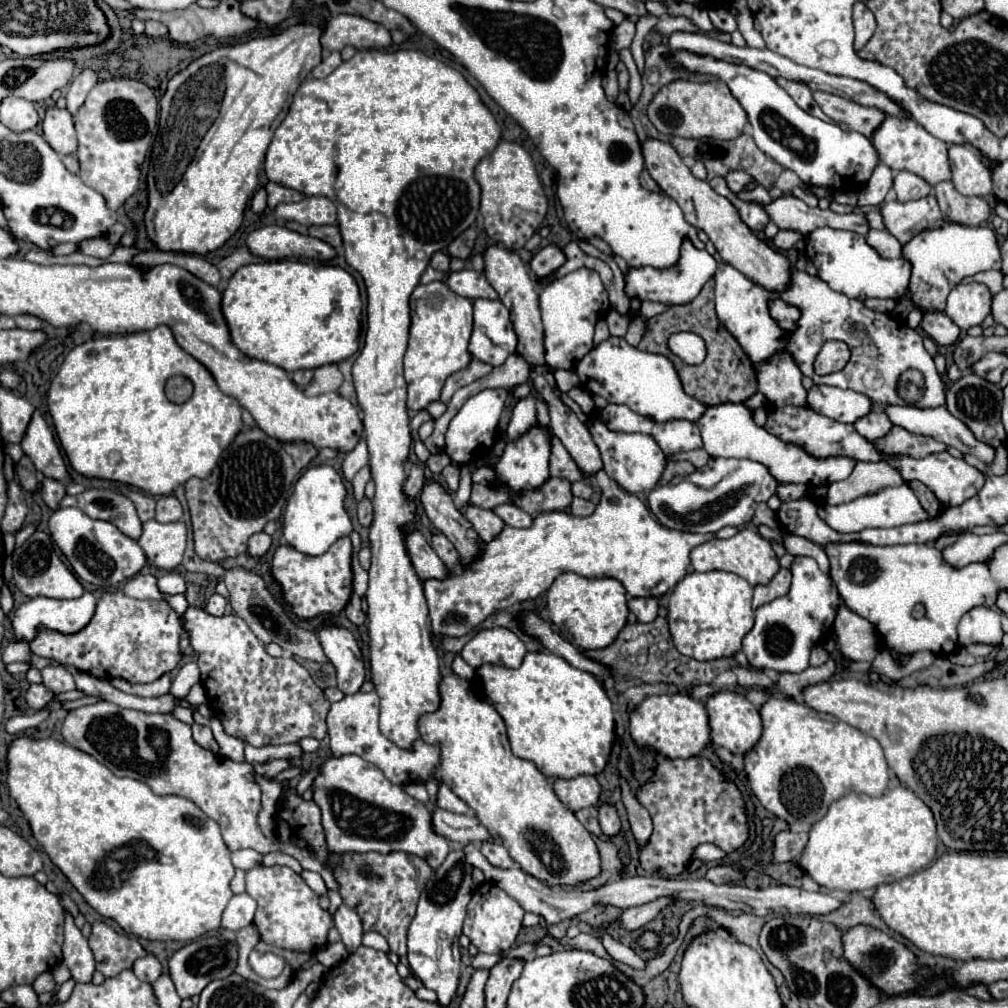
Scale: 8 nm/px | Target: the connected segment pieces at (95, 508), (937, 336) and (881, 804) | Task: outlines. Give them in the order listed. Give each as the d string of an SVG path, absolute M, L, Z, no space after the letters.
M87 489L75 497L65 495L59 503L61 507L83 509L91 519L111 521L127 537L141 535L141 521L137 517L135 505L129 497L111 489Z
M925 311L921 327L937 345L953 345L959 337L959 327L945 313Z
M899 785L881 797L869 797L865 793L847 793L835 801L827 815L819 819L809 831L809 843L799 859L807 875L811 875L819 885L841 891L863 891L875 889L885 883L909 877L923 867L927 867L937 853L937 829L931 809L905 785Z

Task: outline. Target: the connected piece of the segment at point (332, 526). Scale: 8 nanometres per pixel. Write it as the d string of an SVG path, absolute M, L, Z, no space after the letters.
M311 465L295 483L283 517L283 541L305 555L323 555L339 537L353 531L345 511L347 487L343 477L331 465Z

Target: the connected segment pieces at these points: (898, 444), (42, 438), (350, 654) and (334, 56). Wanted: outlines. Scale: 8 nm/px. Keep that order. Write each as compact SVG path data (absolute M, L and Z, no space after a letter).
M893 425L891 431L881 437L881 439L875 439L871 441L873 447L885 455L909 455L913 459L923 459L927 455L933 455L933 453L941 453L947 449L947 445L943 445L941 441L935 441L931 437L925 437L925 435L915 435L903 427L897 427Z
M35 409L29 421L29 427L21 439L21 449L33 461L35 469L41 471L45 477L57 481L69 481L69 473L61 457L59 445L39 409Z
M323 623L317 635L325 655L337 669L337 687L345 695L357 693L365 679L365 667L351 631L333 623Z
M335 51L335 53L329 53L323 61L321 61L321 71L323 71L323 75L327 75L327 73L333 73L337 67L341 65L341 55Z

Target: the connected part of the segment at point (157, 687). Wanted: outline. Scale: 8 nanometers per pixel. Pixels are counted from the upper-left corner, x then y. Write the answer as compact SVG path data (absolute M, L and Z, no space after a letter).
M165 673L163 677L159 677L153 683L131 683L131 681L125 681L125 679L113 679L111 685L125 691L125 693L139 695L139 697L161 697L161 695L169 693L171 673Z

